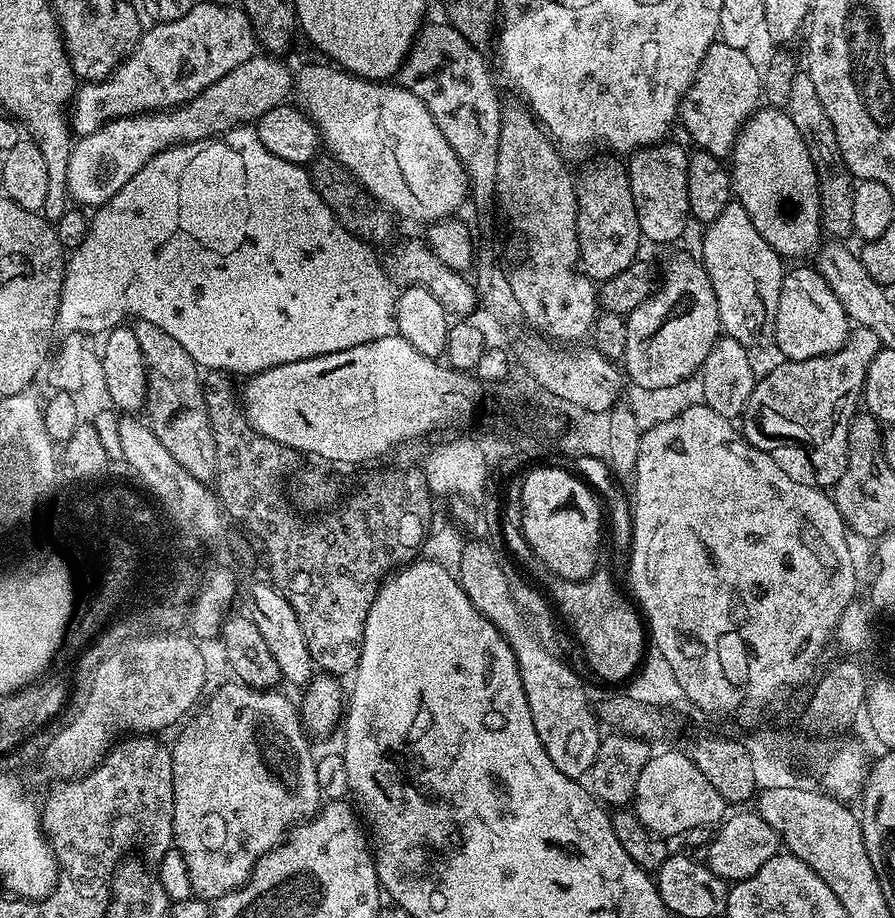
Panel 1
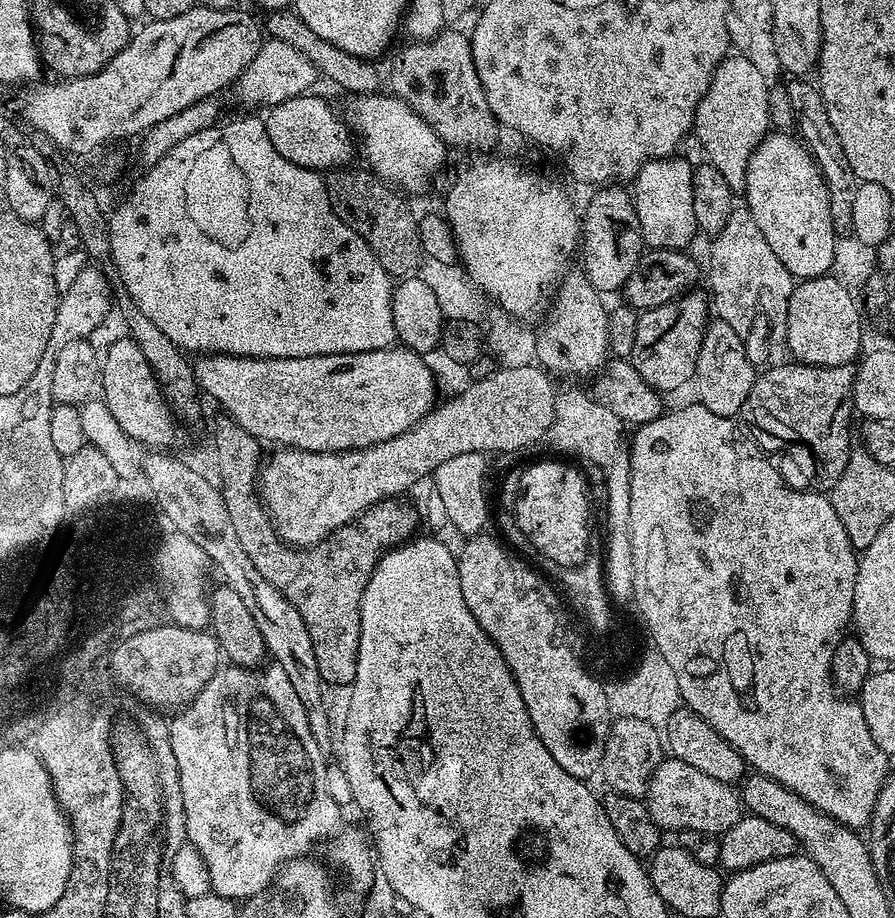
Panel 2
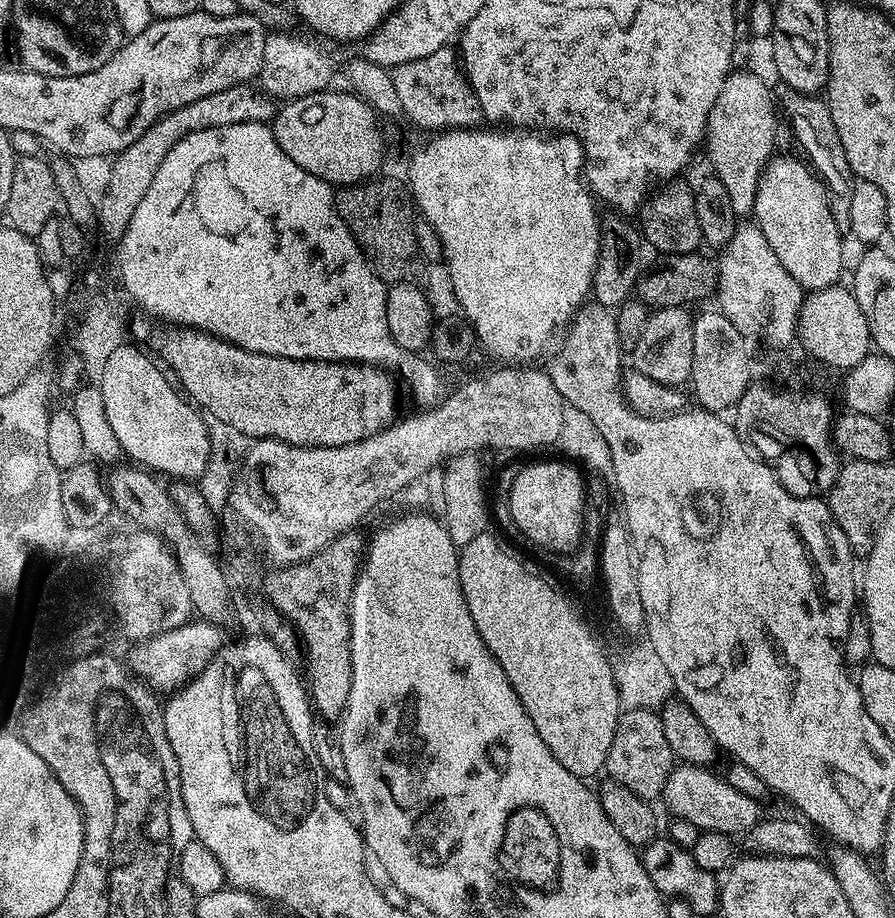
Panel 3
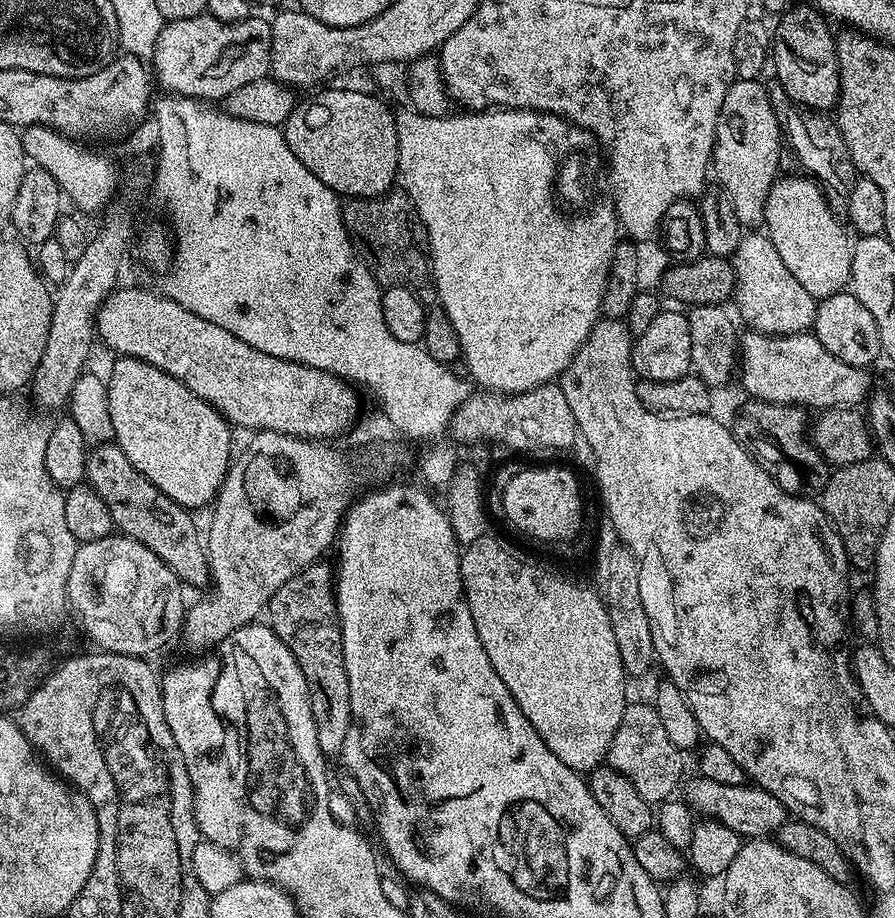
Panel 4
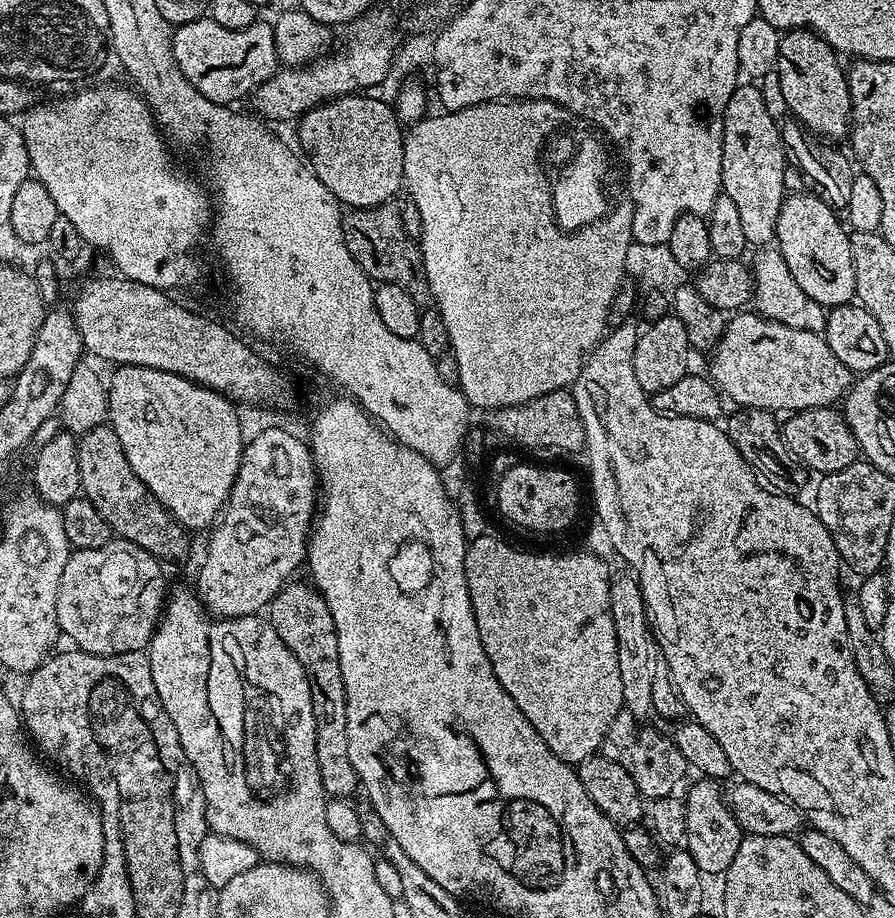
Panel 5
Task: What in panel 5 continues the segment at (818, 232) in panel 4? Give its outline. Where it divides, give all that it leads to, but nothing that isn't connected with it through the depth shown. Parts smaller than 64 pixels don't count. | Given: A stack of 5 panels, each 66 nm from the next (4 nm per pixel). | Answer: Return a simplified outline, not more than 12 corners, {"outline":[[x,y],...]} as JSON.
{"outline":[[785,195],[774,244],[831,310],[856,295],[850,232],[823,198]]}

